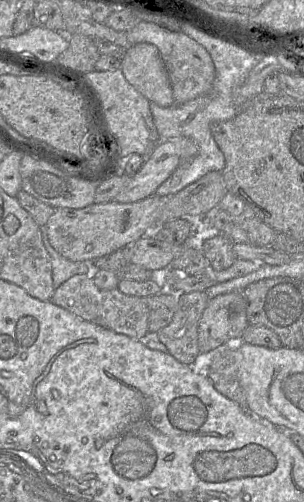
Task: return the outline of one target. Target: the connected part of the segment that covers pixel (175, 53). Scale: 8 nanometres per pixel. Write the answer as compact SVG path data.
M142 21L126 33L130 45L149 43L158 49L169 76L174 105L182 105L210 92L215 67L209 53L196 41L183 33L171 32L154 23Z

